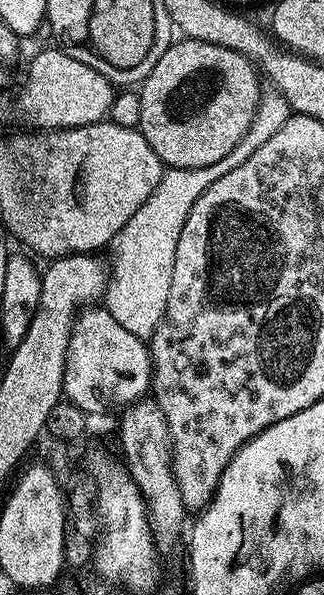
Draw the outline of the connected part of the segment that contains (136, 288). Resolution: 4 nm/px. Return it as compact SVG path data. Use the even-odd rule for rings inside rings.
M266 95L258 104L258 115L254 118L252 127L220 163L212 163L203 169L171 169L167 168L163 172L160 183L156 191L152 193L128 219L128 223L116 238L118 245L118 262L112 265L112 276L109 278L104 294L104 308L124 327L127 331L132 331L132 335L143 339L154 336L158 330L158 324L162 322L162 316L166 313L168 303L168 291L172 287L172 267L176 263L176 243L180 239L180 231L200 195L204 195L206 188L216 179L228 175L256 147L268 143L280 127L292 116L289 103L279 95ZM161 225L166 225L166 229L161 229Z

